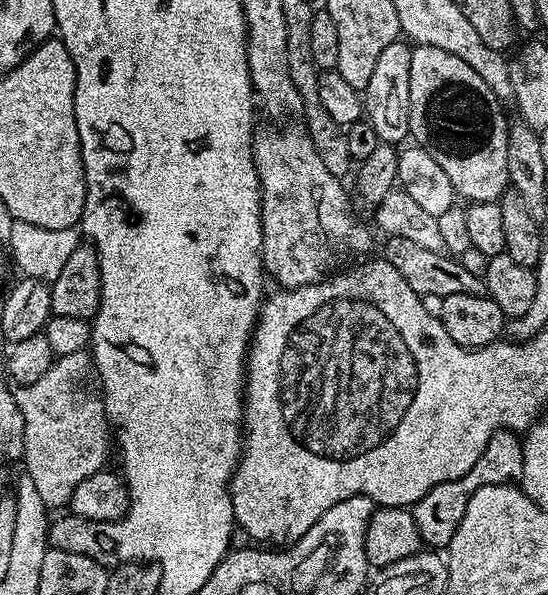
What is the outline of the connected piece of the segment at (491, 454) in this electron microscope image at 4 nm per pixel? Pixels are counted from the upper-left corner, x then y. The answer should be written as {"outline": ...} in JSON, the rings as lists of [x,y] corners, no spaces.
{"outline":[[[496,431],[491,441],[487,441],[487,449],[481,454],[479,461],[475,461],[475,465],[467,474],[455,481],[435,485],[435,489],[431,489],[419,502],[413,504],[411,510],[415,525],[419,525],[422,544],[433,549],[448,548],[451,537],[455,537],[455,529],[459,529],[459,521],[463,521],[463,513],[467,513],[467,501],[471,501],[473,494],[483,489],[483,485],[516,484],[522,473],[522,436],[516,431]]]}

